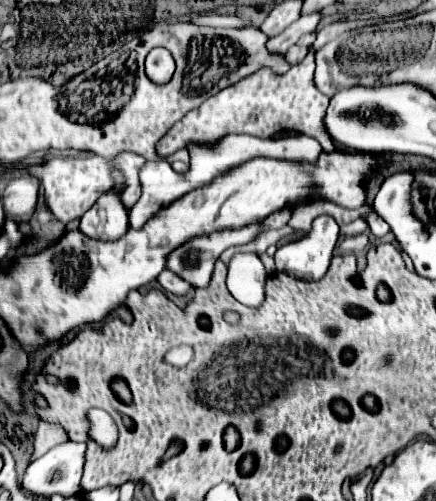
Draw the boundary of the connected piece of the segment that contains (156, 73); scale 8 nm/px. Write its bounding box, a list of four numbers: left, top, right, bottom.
[146,49,174,85]

